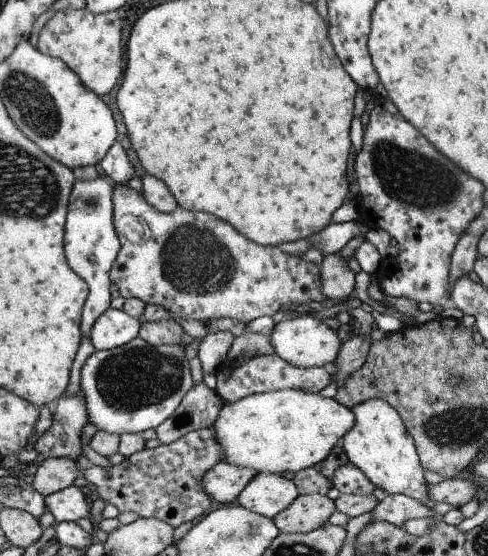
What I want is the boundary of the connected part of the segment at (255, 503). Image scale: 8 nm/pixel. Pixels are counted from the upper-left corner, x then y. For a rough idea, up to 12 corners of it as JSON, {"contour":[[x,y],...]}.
{"contour":[[256,474],[239,495],[245,510],[272,519],[297,497],[279,474]]}

